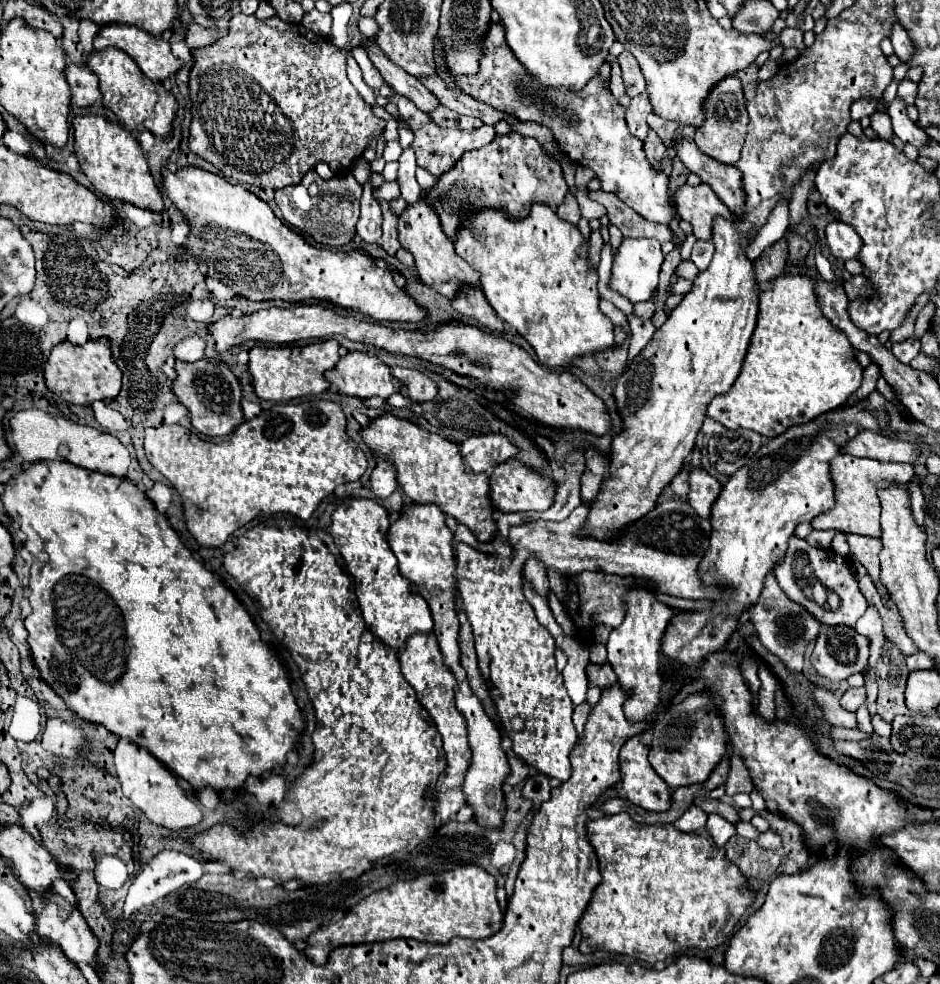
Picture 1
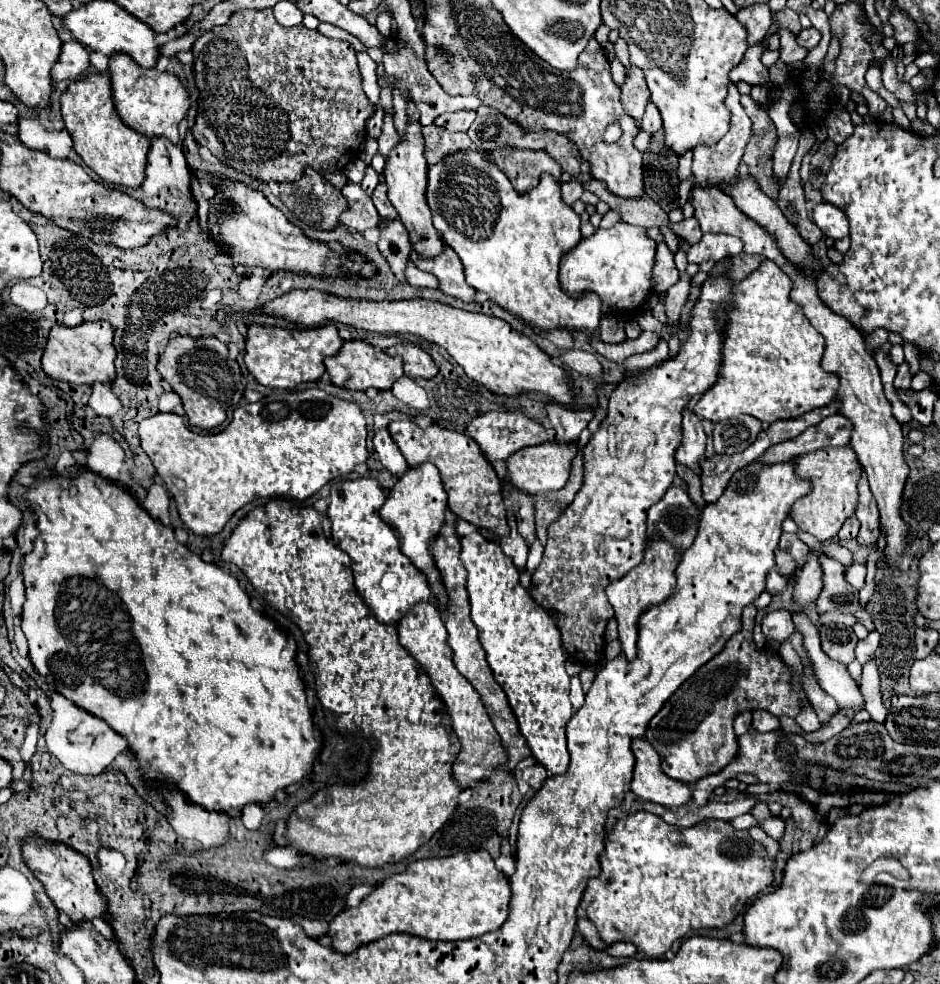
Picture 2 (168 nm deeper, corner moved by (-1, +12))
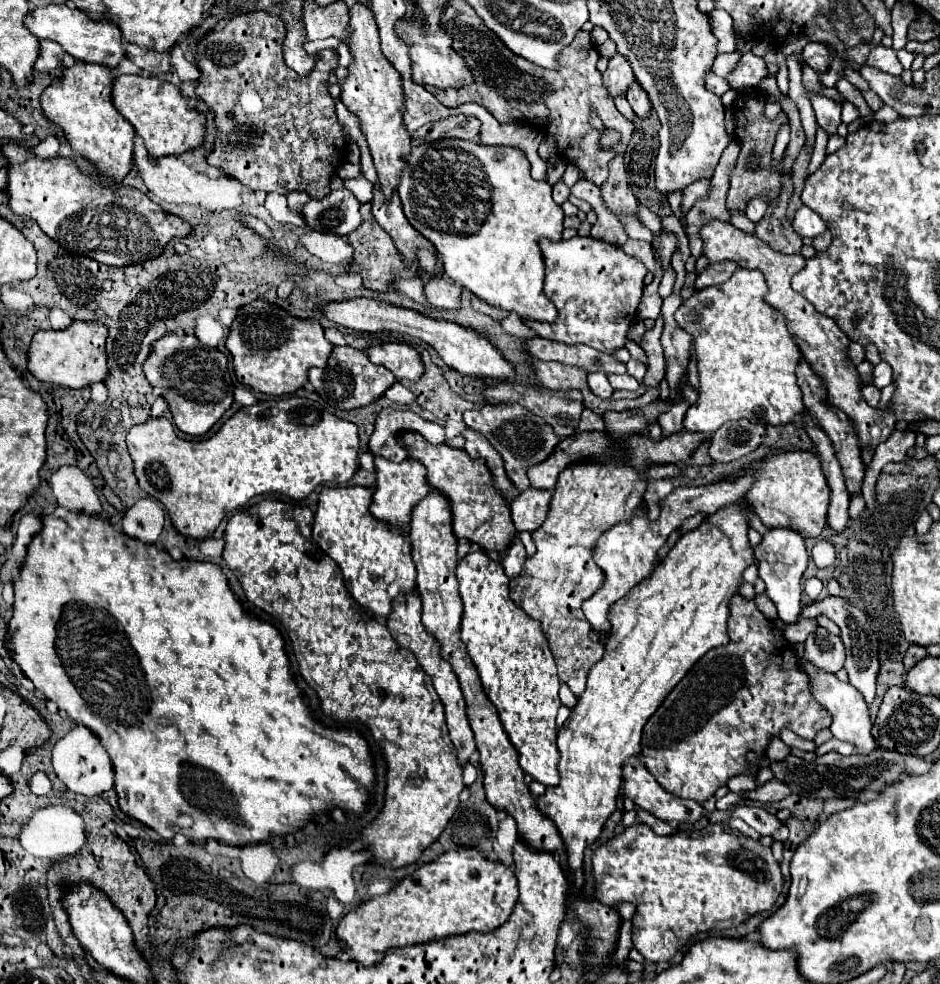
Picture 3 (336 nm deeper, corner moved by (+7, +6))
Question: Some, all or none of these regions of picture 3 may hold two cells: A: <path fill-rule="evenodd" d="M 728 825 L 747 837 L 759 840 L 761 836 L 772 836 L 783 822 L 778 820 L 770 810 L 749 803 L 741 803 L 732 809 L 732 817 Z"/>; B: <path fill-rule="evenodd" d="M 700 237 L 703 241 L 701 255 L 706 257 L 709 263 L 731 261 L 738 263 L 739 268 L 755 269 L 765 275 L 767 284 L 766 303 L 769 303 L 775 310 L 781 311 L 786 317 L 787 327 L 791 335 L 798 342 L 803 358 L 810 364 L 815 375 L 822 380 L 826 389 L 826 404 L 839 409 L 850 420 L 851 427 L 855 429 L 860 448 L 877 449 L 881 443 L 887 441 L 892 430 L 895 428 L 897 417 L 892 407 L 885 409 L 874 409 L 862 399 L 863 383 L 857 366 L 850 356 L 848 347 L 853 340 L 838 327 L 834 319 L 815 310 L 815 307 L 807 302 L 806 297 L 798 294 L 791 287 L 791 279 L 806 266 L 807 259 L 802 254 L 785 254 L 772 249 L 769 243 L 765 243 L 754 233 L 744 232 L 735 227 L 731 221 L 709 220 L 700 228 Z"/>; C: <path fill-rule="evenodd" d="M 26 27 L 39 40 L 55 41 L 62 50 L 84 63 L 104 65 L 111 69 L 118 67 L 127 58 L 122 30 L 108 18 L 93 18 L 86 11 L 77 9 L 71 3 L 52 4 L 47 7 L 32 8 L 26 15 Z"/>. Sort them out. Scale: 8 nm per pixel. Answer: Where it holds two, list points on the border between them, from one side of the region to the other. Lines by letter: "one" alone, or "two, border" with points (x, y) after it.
A: two, border (732, 817), (740, 818), (761, 835)
B: one
C: one

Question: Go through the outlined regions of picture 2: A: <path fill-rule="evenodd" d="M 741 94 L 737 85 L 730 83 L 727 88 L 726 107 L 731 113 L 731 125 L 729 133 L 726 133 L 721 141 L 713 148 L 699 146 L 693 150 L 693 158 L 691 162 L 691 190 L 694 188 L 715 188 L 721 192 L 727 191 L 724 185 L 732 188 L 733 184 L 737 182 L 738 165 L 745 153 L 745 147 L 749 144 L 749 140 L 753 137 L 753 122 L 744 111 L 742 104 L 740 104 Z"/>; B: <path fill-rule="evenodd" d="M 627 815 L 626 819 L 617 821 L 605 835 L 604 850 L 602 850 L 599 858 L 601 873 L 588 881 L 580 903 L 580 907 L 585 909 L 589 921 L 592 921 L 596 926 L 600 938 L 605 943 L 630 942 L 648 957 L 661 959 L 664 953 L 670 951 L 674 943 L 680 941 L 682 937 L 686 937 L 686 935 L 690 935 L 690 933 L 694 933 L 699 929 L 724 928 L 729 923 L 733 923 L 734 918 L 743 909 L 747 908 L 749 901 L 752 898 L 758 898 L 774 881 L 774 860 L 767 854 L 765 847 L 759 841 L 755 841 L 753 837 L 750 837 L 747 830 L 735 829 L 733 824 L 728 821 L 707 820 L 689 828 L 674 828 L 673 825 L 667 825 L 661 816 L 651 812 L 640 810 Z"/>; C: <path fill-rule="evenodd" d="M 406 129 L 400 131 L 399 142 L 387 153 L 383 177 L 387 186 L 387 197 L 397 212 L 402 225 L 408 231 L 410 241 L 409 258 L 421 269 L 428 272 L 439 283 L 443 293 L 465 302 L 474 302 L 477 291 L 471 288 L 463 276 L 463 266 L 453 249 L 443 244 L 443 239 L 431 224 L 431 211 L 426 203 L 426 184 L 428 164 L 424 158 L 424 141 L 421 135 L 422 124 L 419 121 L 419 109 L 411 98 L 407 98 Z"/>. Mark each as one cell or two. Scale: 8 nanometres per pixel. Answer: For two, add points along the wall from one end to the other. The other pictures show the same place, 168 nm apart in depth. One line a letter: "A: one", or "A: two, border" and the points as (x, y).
A: one
B: one
C: two, border (443, 244), (442, 250), (433, 256), (424, 256), (413, 247), (411, 248)

